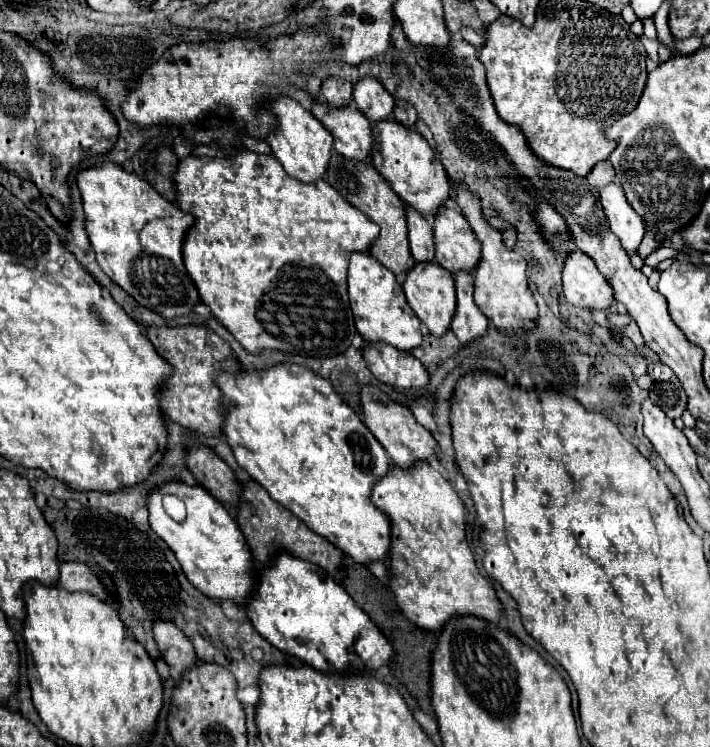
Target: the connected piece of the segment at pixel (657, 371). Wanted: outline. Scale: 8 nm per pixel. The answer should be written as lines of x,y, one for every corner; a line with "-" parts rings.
662,362
648,364
648,376
652,378
650,400
658,404
670,418
682,416
686,410
686,394
680,380

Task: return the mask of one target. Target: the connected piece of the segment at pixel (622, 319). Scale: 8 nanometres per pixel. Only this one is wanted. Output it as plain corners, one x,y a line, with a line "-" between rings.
608,314
608,320
610,320
612,328
614,328
614,336
616,336
616,338
620,338
618,330
620,330
620,328
624,328
624,326
630,322
630,316
628,316
628,314

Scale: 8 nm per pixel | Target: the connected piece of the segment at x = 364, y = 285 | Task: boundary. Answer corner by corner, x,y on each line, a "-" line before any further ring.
356,252
350,256
348,294
356,328
364,336
364,340
386,342
406,352
422,344
420,320
408,306
402,286
396,282
396,276
366,252

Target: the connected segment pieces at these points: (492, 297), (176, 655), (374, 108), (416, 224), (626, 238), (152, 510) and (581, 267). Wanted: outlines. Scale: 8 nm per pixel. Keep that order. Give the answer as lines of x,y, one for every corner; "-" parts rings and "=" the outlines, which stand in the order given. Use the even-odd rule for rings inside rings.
452,182
452,186
454,186
452,200
460,206
464,218
468,220
470,228
476,232
476,238
482,244
482,256
474,268
474,302
498,330
510,332
510,334
520,332
524,328
524,320
534,322
538,314
532,292
528,290
526,260
518,256
514,250
508,250
502,242
500,232
488,224
482,212
480,196
476,192
470,192
464,182
=
156,620
152,624
152,632
154,632
154,640
158,644
162,658
176,672
184,672
198,660
194,654
192,642
184,636
184,632
174,622
=
370,76
356,82
354,102
356,102
356,108
370,122
390,118
392,108
394,108
394,98
388,94
388,90
382,86
380,80
370,78
=
406,206
406,220
408,220
408,242
412,258
416,262
434,260
434,238
430,222
426,222
426,218
410,206
=
608,184
600,190
600,200
610,224
610,230
620,238
626,252
634,254
644,238
644,222
628,204
618,184
=
166,482
150,490
146,498
148,508
148,524
150,528
168,544
180,562
186,578
206,596
216,600
234,600
242,604
254,586
256,572
254,562
250,558
248,546
244,544
244,536
240,536
240,528
236,528
236,520
232,514
200,484
184,484
184,482
-
166,494
174,494
184,500
188,516
184,522
174,522
162,508
162,498
=
570,252
562,268
562,288
568,302
590,310
608,310
614,304
612,288
590,256

